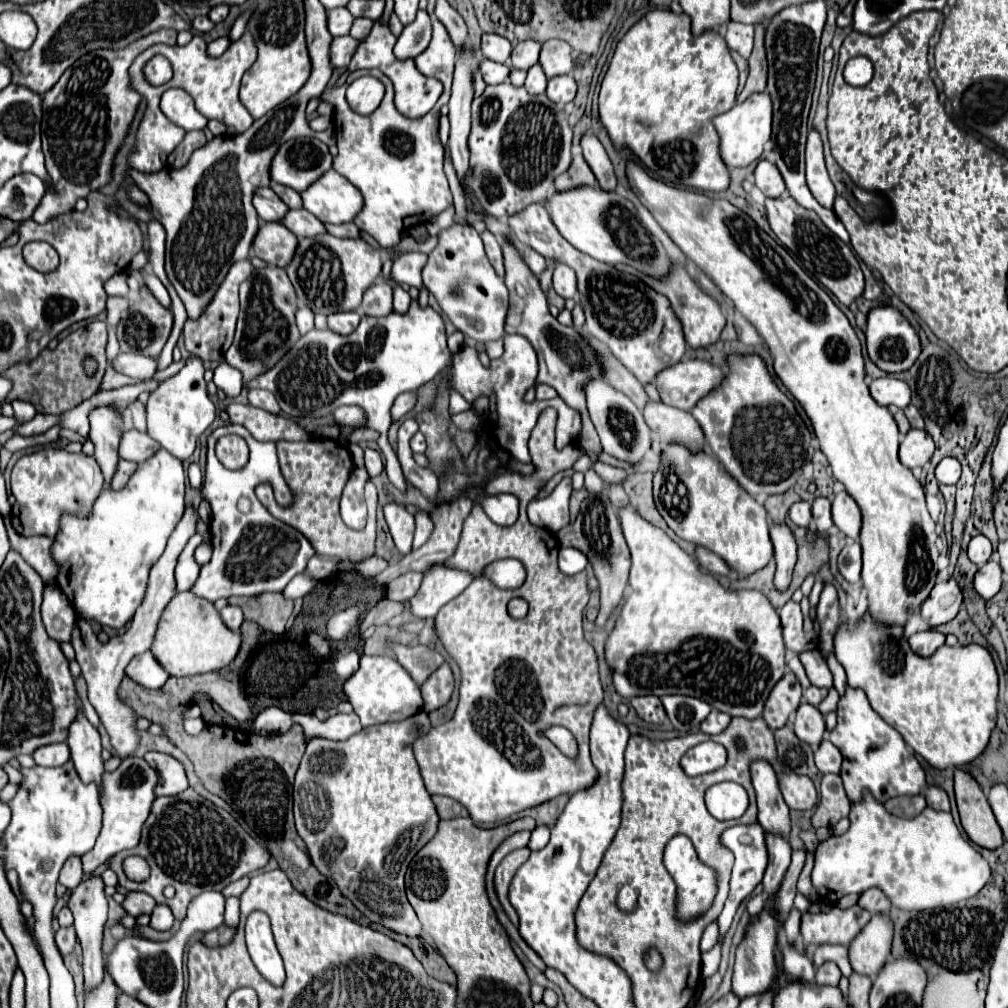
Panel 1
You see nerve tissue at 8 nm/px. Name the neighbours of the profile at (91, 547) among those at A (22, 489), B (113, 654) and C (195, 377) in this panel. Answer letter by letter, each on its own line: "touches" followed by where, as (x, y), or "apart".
A: touches (75, 514)
B: touches (151, 568)
C: touches (171, 454)

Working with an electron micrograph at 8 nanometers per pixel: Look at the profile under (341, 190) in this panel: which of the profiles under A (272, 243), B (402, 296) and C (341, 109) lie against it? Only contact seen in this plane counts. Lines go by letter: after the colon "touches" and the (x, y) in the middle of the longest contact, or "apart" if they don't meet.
A: apart
B: apart
C: touches (355, 187)

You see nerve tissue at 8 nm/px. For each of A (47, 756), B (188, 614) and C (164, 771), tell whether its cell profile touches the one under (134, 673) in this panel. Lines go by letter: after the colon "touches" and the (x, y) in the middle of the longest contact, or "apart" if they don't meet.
A: apart
B: touches (159, 663)
C: apart

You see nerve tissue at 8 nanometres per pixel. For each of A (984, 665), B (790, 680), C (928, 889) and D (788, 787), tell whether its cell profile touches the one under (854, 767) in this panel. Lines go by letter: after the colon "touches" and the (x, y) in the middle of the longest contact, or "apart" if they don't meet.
A: touches (883, 719)
B: apart
C: touches (872, 796)
D: apart

